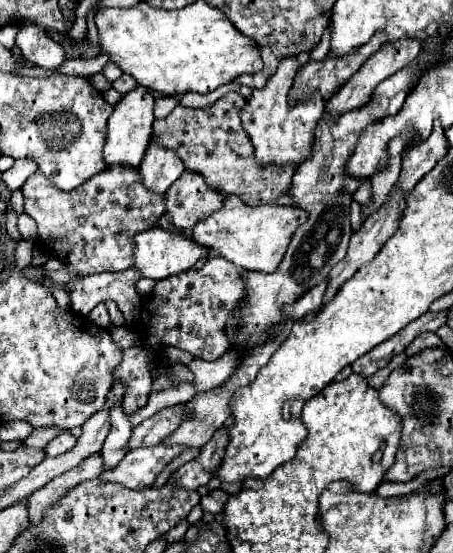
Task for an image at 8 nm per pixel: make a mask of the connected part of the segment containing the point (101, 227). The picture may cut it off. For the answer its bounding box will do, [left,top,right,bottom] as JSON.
[22,167,164,277]

